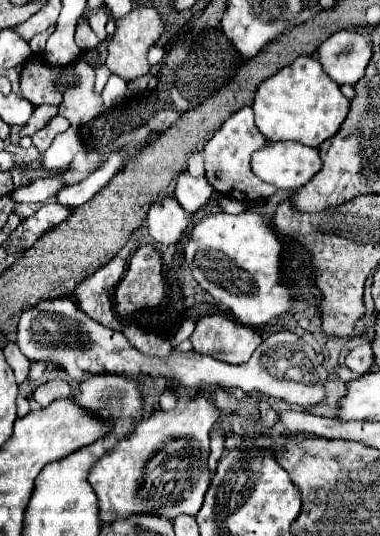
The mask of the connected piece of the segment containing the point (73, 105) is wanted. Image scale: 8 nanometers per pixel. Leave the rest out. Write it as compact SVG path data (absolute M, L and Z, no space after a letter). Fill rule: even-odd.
M85 60L71 66L67 84L63 90L63 102L59 104L59 114L65 116L71 126L87 124L103 110L103 98L95 92L95 68Z

